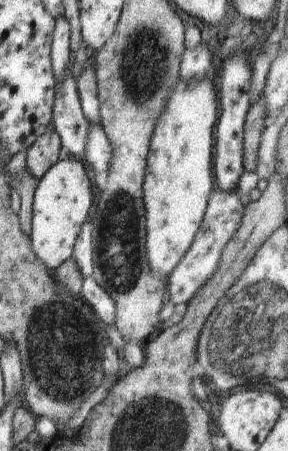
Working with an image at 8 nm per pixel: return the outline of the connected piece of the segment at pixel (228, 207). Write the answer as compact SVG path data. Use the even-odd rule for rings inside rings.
M218 187L212 189L202 223L196 232L190 249L184 254L184 257L178 262L170 275L166 277L166 299L170 299L174 305L190 302L196 291L203 286L203 283L214 275L219 266L223 249L236 233L243 216L245 206L242 205L239 197L236 189L230 192L223 192Z

